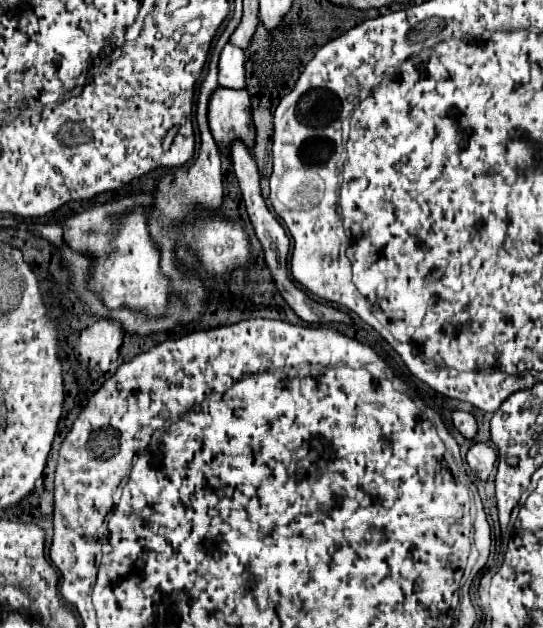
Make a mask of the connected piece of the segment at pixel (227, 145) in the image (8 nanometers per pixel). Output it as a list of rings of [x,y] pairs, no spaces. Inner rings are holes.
[[[218,87],[210,99],[210,111],[208,111],[208,121],[210,121],[210,129],[212,135],[220,147],[220,151],[230,157],[230,149],[234,145],[234,141],[242,141],[250,151],[256,145],[256,129],[252,127],[252,111],[250,111],[250,97],[248,91],[240,93],[234,89],[224,89]]]

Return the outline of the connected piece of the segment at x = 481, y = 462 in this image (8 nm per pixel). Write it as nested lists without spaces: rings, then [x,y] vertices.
[[[472,443],[466,459],[468,459],[470,469],[476,473],[476,477],[480,481],[486,481],[488,475],[492,473],[492,469],[494,469],[496,451],[492,447],[488,447],[486,443]]]

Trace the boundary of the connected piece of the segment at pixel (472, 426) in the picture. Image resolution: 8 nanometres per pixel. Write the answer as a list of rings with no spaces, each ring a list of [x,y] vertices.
[[[454,411],[452,413],[452,419],[454,419],[454,427],[466,437],[466,439],[474,439],[476,437],[476,431],[478,431],[478,427],[476,427],[476,419],[470,415],[470,413],[466,413],[466,411]]]

